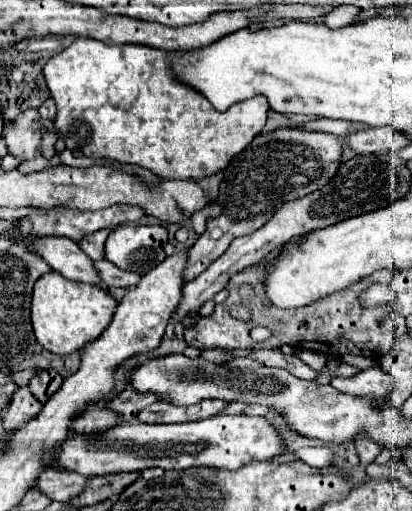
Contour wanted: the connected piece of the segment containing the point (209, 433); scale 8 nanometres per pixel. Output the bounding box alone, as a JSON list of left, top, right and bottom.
[53,414,285,478]

